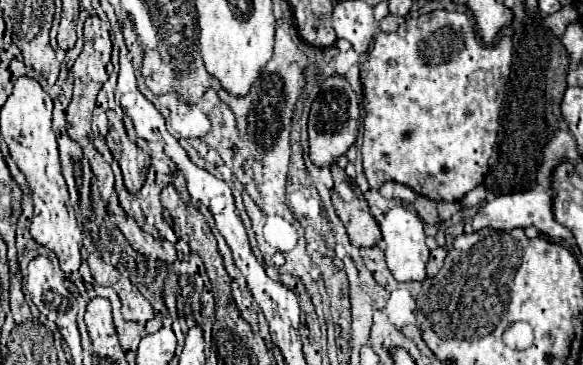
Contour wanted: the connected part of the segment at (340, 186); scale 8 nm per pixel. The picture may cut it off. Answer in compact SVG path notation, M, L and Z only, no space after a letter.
M332 164L330 170L334 178L332 204L336 208L338 218L346 226L352 246L358 246L358 248L376 246L382 234L380 234L380 226L376 224L376 220L370 216L366 200L354 192L346 172L338 164Z

